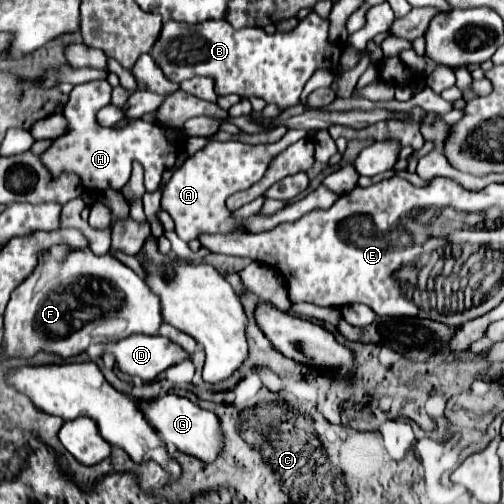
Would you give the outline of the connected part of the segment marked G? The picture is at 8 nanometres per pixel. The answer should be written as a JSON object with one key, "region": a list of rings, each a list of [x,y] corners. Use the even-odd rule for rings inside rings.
{"region":[[[166,395],[166,397],[144,403],[140,407],[140,411],[154,425],[154,429],[158,429],[158,433],[162,433],[164,441],[168,441],[170,445],[174,445],[178,451],[182,451],[186,455],[192,455],[204,463],[212,463],[224,449],[224,431],[220,427],[218,415],[208,409],[202,409],[200,405],[188,401],[186,397]]]}

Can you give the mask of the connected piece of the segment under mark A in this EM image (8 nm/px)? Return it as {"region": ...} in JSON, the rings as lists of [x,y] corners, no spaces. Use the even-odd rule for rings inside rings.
{"region":[[[288,129],[280,141],[268,143],[268,145],[248,145],[248,143],[238,143],[238,141],[224,141],[224,143],[210,141],[202,151],[196,151],[192,157],[188,157],[186,163],[178,171],[174,171],[172,179],[166,183],[162,191],[162,209],[166,209],[170,217],[174,219],[178,237],[188,243],[192,239],[198,239],[202,233],[224,233],[224,235],[232,231],[260,233],[260,231],[274,229],[278,223],[284,223],[284,221],[298,221],[300,217],[304,217],[306,213],[314,209],[330,209],[334,201],[338,199],[338,195],[330,193],[330,189],[326,189],[324,185],[308,193],[308,197],[302,197],[300,201],[284,209],[278,209],[272,215],[256,213],[244,219],[234,219],[232,211],[226,207],[226,199],[232,193],[244,191],[252,187],[256,181],[260,181],[270,161],[278,153],[282,153],[288,145],[292,145],[294,141],[302,137],[306,137],[304,129]]]}

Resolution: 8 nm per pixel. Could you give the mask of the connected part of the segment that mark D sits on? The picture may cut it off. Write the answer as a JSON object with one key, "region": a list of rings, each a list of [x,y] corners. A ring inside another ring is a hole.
{"region":[[[142,333],[130,335],[116,343],[106,343],[104,353],[118,361],[122,373],[140,377],[146,383],[154,381],[168,367],[188,359],[188,353],[182,353],[182,347],[174,345],[170,339]]]}

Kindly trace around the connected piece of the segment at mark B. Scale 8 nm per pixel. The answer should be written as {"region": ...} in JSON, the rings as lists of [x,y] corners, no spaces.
{"region":[[[310,11],[308,17],[304,17],[292,31],[276,31],[272,35],[260,27],[234,29],[222,19],[210,19],[198,25],[166,21],[150,55],[156,59],[164,75],[174,83],[190,79],[192,75],[204,75],[214,79],[216,95],[254,95],[262,97],[266,103],[278,105],[280,111],[286,111],[300,103],[300,93],[316,69],[332,67],[334,47],[338,49],[340,65],[344,47],[330,41],[328,27],[330,21],[322,19],[316,11]]]}

